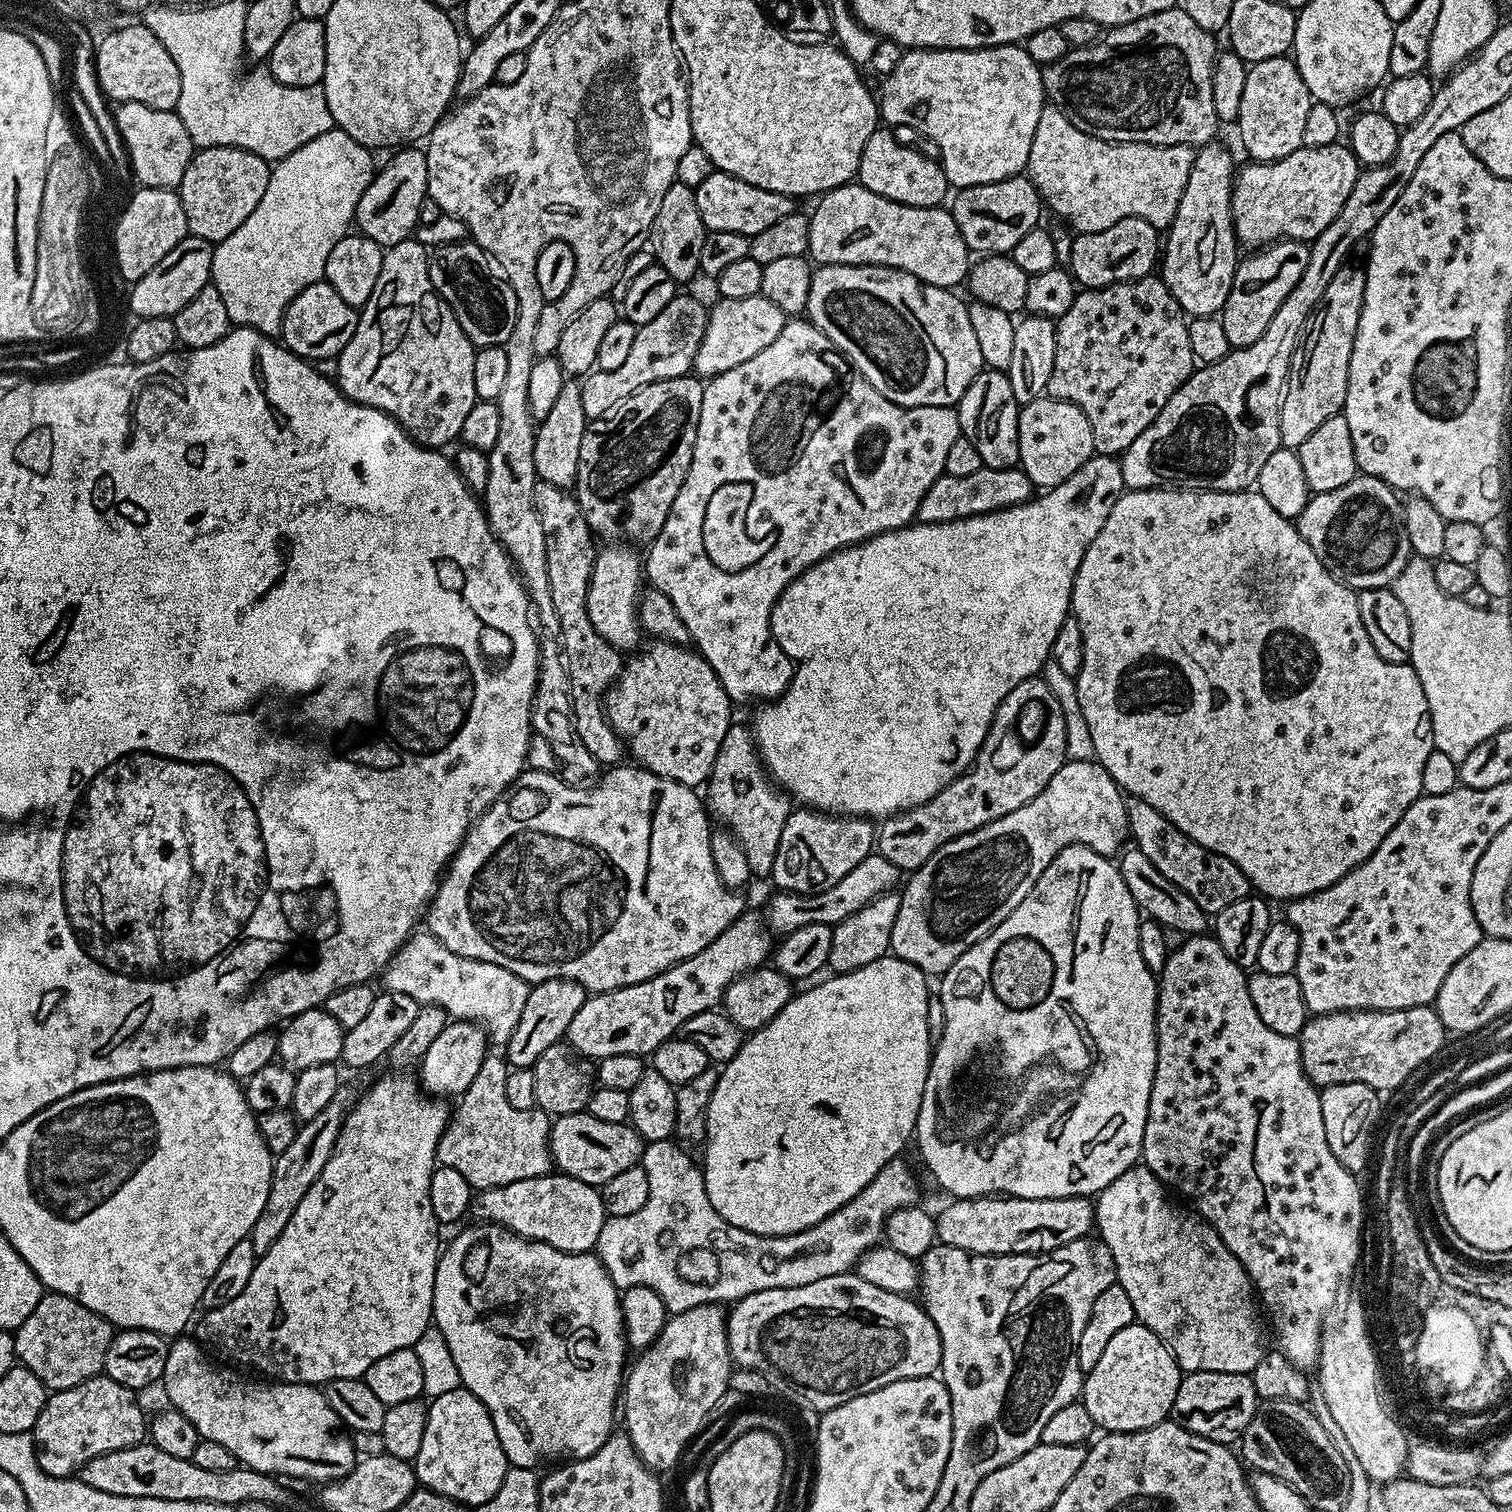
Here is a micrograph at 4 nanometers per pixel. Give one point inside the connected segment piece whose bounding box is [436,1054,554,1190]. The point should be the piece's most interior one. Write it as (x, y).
(491, 1144)

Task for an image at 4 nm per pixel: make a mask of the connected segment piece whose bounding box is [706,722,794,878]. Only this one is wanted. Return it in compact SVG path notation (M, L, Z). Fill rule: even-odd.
M733 722L732 725L726 730L726 738L722 738L722 746L718 750L718 758L714 762L712 767L712 773L708 776L706 781L706 789L708 788L708 796L706 792L706 807L713 817L716 816L720 819L719 823L723 827L727 828L732 833L733 838L742 846L742 850L746 850L746 862L750 862L750 870L752 871L753 877L764 878L771 877L772 867L774 866L774 854L778 854L778 841L782 839L782 826L786 826L786 818L794 810L793 801L790 799L787 792L783 788L777 786L772 777L768 775L767 768L764 767L764 761L760 758L760 753L756 751L756 740L752 737L751 727L745 726L744 728L740 725L740 722Z

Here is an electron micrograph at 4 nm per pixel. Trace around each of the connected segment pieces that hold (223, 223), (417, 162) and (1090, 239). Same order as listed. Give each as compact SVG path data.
M230 146L199 149L186 166L178 189L182 210L186 210L189 233L213 242L230 238L230 234L254 214L254 206L262 202L271 173L269 161L250 150Z
M408 146L397 151L397 156L381 172L379 169L373 175L370 186L366 186L356 207L354 224L359 235L378 242L385 250L409 239L414 229L420 224L418 210L422 210L422 202L428 194L430 161L421 149L419 152L416 148L419 147Z
M1122 218L1106 230L1082 232L1072 236L1067 267L1072 279L1081 289L1105 288L1111 284L1121 284L1127 280L1141 280L1143 276L1153 275L1158 257L1162 252L1162 236L1150 222L1142 218Z

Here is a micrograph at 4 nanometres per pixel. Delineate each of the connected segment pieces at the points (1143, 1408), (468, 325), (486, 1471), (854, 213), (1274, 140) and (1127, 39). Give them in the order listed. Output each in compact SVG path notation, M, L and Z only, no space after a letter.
M1134 1322L1110 1338L1094 1370L1085 1375L1082 1403L1090 1410L1097 1429L1137 1432L1169 1419L1181 1379L1182 1369L1164 1341L1145 1324Z
M461 242L431 249L428 273L434 290L450 306L476 348L495 344L503 346L507 342L510 330L514 330L518 298L514 298L514 290L477 244Z
M461 1386L428 1404L426 1434L422 1434L422 1447L418 1449L414 1467L416 1479L423 1487L460 1504L475 1506L484 1504L494 1498L494 1494L498 1494L498 1486L502 1486L502 1478L508 1473L510 1465L502 1450L502 1442L498 1442L498 1434L494 1430L494 1422L486 1406L482 1406L482 1402L474 1398L474 1394L470 1394L467 1388Z
M843 184L823 193L815 201L816 209L810 212L810 242L807 255L817 265L821 264L881 264L883 268L897 268L924 284L956 290L967 281L970 253L951 211L947 207L919 208L894 202L874 194L863 184Z
M1266 58L1266 62L1251 65L1246 74L1246 87L1242 89L1242 110L1238 121L1240 140L1252 155L1249 157L1261 164L1270 164L1303 148L1302 133L1313 102L1292 58Z
M1183 7L1167 8L1158 14L1150 14L1146 18L1138 18L1134 22L1117 24L1109 27L1101 35L1099 40L1094 41L1085 48L1074 48L1067 54L1059 58L1058 61L1043 69L1044 73L1044 95L1050 101L1051 107L1062 110L1078 130L1090 134L1094 138L1112 140L1115 144L1122 142L1138 142L1139 144L1161 144L1164 148L1171 144L1190 144L1193 146L1203 146L1213 143L1217 139L1216 128L1218 121L1214 114L1214 94L1212 93L1212 68L1216 65L1218 47L1216 48L1217 37L1210 32L1204 32L1190 14L1186 14Z

